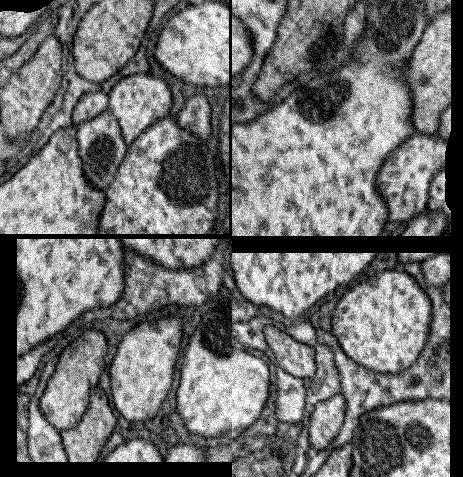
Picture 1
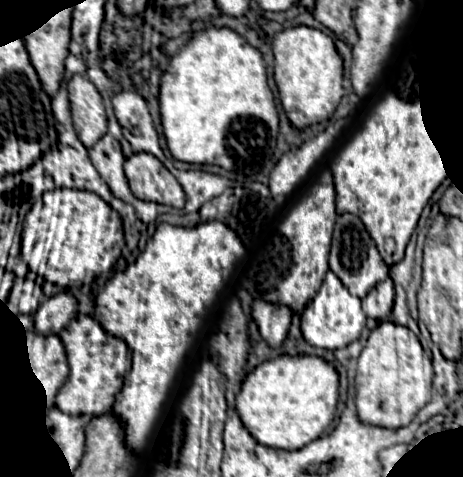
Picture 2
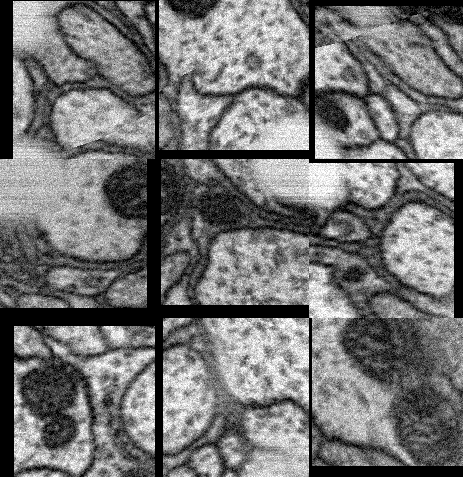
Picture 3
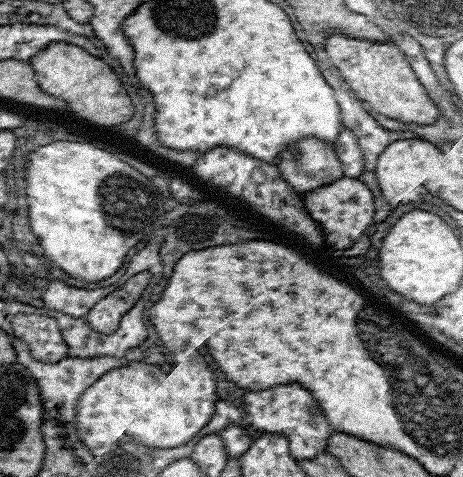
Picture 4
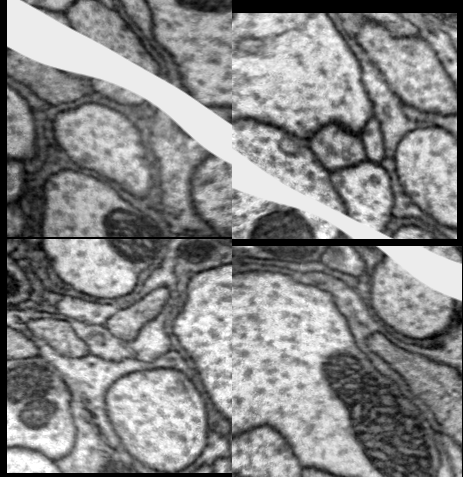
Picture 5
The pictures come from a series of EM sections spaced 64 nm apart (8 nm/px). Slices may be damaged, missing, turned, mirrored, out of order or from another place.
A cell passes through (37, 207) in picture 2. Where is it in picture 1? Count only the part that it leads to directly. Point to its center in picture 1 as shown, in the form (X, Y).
(379, 323)

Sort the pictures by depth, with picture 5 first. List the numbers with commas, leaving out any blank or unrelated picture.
5, 4, 3, 1, 2

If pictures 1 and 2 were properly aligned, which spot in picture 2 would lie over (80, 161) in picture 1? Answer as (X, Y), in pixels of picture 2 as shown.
(369, 241)

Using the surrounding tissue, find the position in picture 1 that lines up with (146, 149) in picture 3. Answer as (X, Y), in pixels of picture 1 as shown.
(179, 344)

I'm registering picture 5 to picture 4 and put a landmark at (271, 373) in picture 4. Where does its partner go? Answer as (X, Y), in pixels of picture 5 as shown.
(243, 414)

